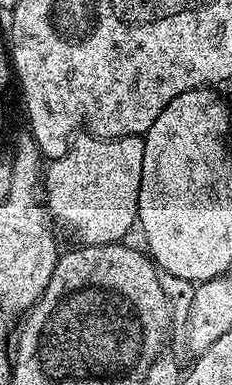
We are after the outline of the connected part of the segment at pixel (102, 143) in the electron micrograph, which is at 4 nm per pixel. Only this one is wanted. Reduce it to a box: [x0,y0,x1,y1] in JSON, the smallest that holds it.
[44,132,143,246]

